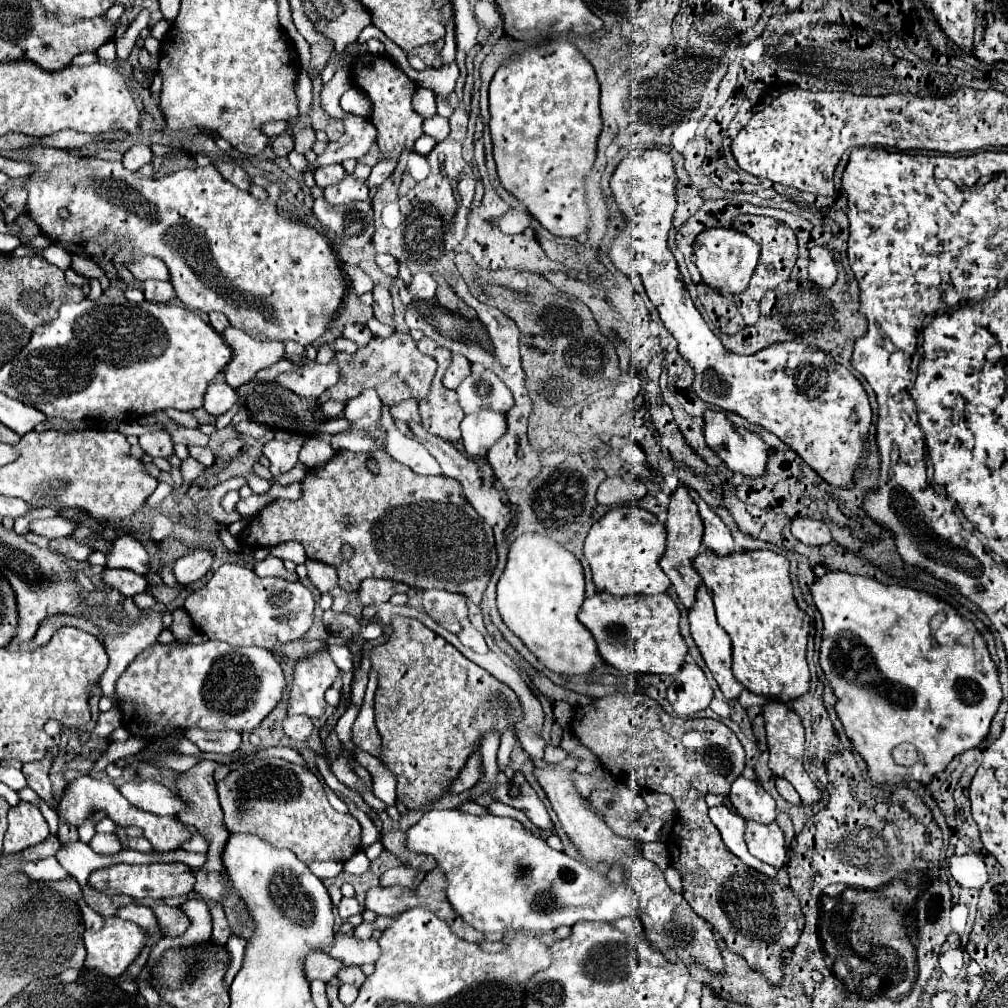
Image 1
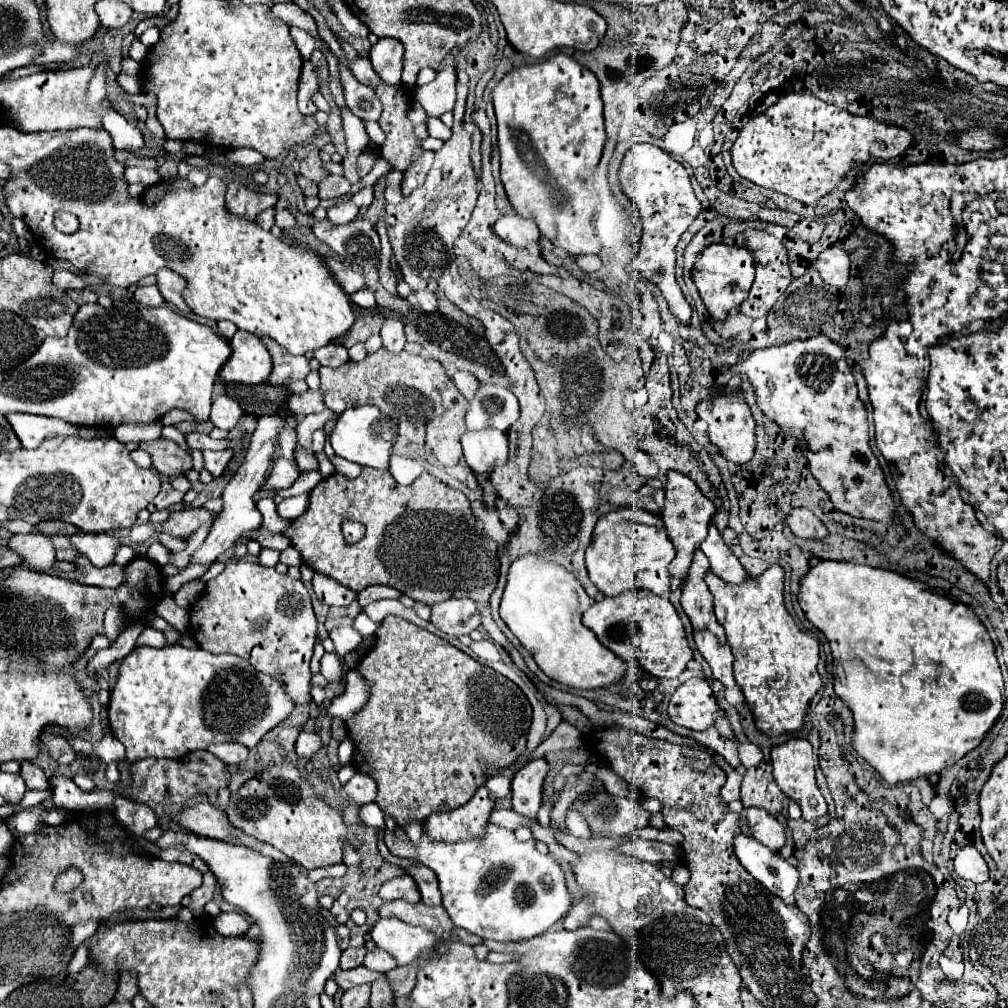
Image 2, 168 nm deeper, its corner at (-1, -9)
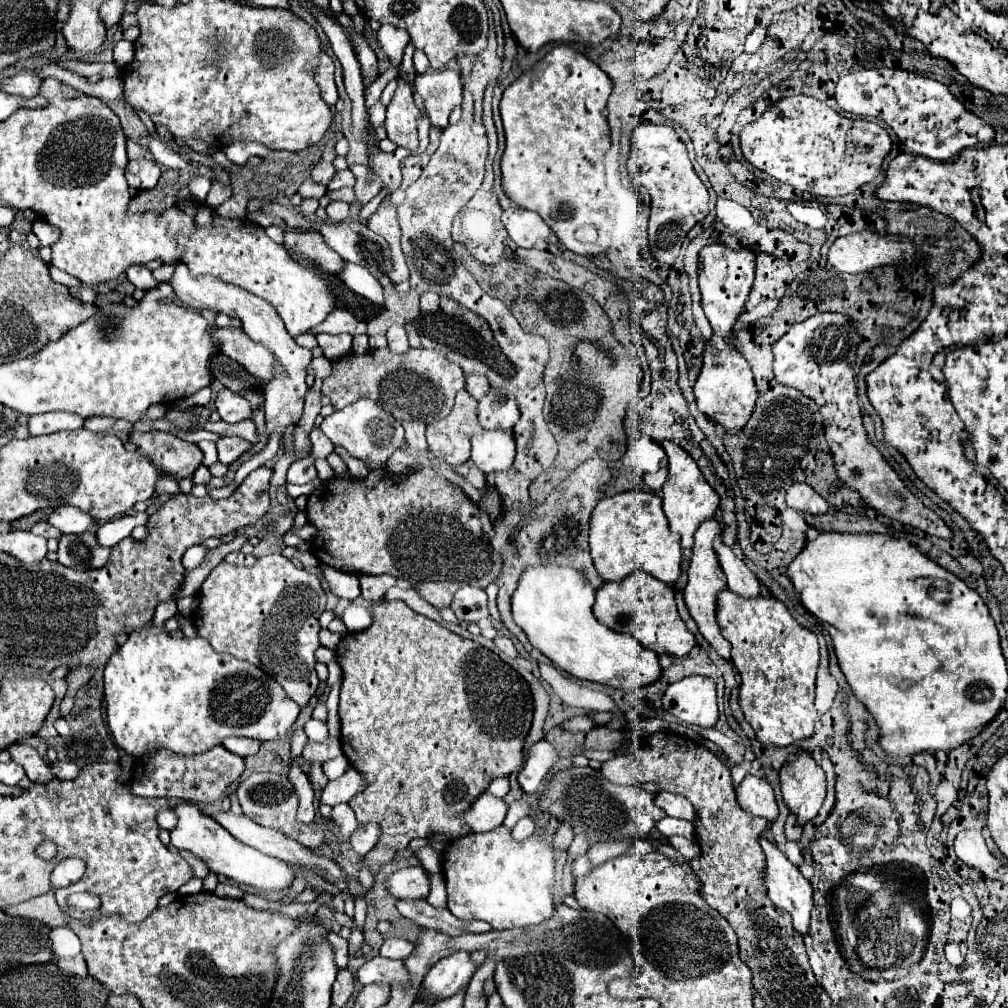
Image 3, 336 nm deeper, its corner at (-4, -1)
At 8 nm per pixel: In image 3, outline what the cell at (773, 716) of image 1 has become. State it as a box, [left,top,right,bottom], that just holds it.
[781,750,825,824]

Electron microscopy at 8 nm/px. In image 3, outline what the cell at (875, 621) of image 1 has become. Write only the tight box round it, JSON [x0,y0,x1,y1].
[787,532,1007,758]

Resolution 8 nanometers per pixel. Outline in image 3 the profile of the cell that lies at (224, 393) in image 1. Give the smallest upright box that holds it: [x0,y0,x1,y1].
[215,388,251,424]

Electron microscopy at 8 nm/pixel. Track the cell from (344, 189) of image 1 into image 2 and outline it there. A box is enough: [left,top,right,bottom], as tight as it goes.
[328,202,358,224]

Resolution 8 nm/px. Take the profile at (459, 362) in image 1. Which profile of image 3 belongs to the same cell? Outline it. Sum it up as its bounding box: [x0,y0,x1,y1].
[467,374,489,400]

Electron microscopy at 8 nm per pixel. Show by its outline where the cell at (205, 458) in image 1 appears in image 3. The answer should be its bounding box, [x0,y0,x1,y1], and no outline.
[217,438,251,464]

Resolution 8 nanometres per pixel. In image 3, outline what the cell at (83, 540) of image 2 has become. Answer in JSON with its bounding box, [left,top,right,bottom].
[47,506,99,534]

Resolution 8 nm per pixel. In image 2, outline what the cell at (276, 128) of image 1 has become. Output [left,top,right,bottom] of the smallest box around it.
[298,60,320,114]

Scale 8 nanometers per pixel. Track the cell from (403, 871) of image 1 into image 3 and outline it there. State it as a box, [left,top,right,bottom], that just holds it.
[385,866,429,900]

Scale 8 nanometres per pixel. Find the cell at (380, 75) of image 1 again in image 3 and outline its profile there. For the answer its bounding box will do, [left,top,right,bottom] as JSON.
[387,78,421,150]

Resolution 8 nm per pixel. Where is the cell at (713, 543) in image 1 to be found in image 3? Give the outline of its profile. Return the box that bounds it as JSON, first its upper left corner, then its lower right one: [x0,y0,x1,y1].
[713,536,761,596]

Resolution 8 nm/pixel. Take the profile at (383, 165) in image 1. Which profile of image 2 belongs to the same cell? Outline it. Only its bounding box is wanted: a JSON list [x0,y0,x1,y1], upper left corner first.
[350,186,374,208]

